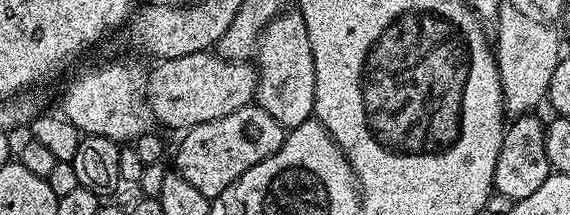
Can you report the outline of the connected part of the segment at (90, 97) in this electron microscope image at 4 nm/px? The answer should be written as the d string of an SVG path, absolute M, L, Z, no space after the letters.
M104 62L101 66L92 66L84 70L64 90L60 98L59 113L64 115L74 128L78 128L81 135L106 136L110 140L121 144L131 143L138 136L149 133L153 129L154 119L152 111L148 109L146 95L148 93L149 71L144 70L140 62Z

